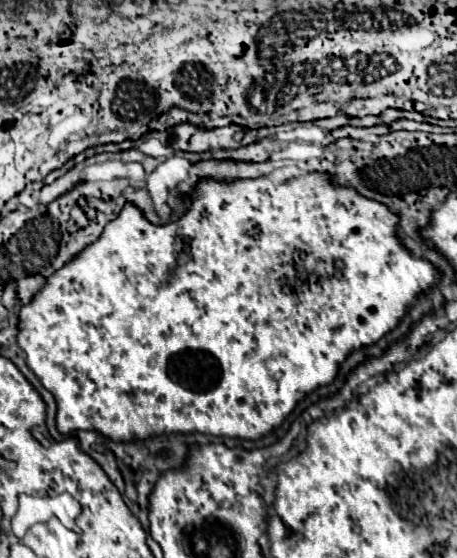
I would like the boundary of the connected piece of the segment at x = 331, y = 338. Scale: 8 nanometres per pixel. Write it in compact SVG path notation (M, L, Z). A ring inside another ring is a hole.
M303 173L299 177L289 179L287 183L275 185L269 177L257 179L235 179L235 181L217 181L211 177L201 179L193 191L185 197L189 209L177 221L165 225L153 225L145 219L143 211L135 203L125 203L121 213L109 221L97 241L87 245L77 257L57 269L51 277L45 279L43 287L35 293L35 297L21 307L17 319L17 345L27 355L29 369L37 375L47 391L53 393L57 401L57 431L67 435L79 429L95 429L103 437L117 441L117 443L133 443L133 441L147 441L151 437L169 435L169 433L205 433L215 437L237 437L237 439L251 439L257 441L269 435L275 427L289 417L303 395L313 393L315 389L329 385L337 377L337 367L347 359L351 351L361 349L361 337L365 337L365 347L377 343L389 331L393 331L399 321L409 313L413 301L425 293L429 293L439 281L441 273L435 265L423 257L413 255L401 237L399 237L399 215L393 213L387 205L373 201L353 187L335 185L329 179L329 173ZM331 259L343 261L343 277L341 279L311 279L303 293L291 293L289 287L297 285L297 281L285 281L285 275L295 275L291 267L293 261L301 261L307 269L313 269L317 275L329 273ZM183 355L191 355L193 359L193 379L187 375L179 375L177 361Z

